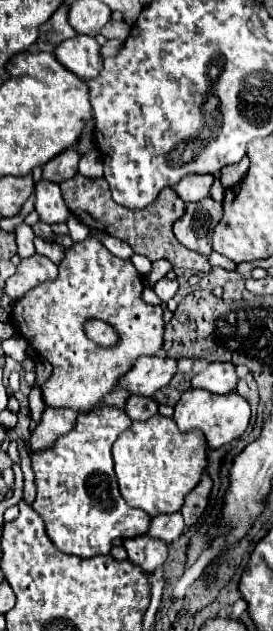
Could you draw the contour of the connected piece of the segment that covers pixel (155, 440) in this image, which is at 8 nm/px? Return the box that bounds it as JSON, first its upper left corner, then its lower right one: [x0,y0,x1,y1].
[112,415,206,517]

